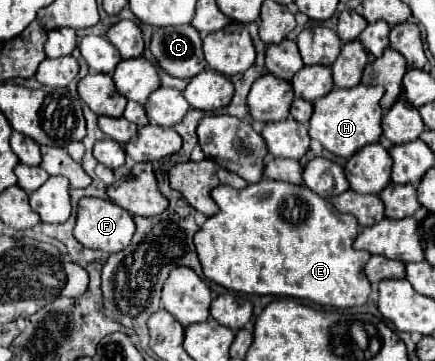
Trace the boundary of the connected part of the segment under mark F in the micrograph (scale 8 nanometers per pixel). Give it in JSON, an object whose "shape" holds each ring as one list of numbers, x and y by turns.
{"shape":[[84,197,78,203,74,237,88,249,118,253,128,247,134,235,132,215,122,207,96,197]]}

